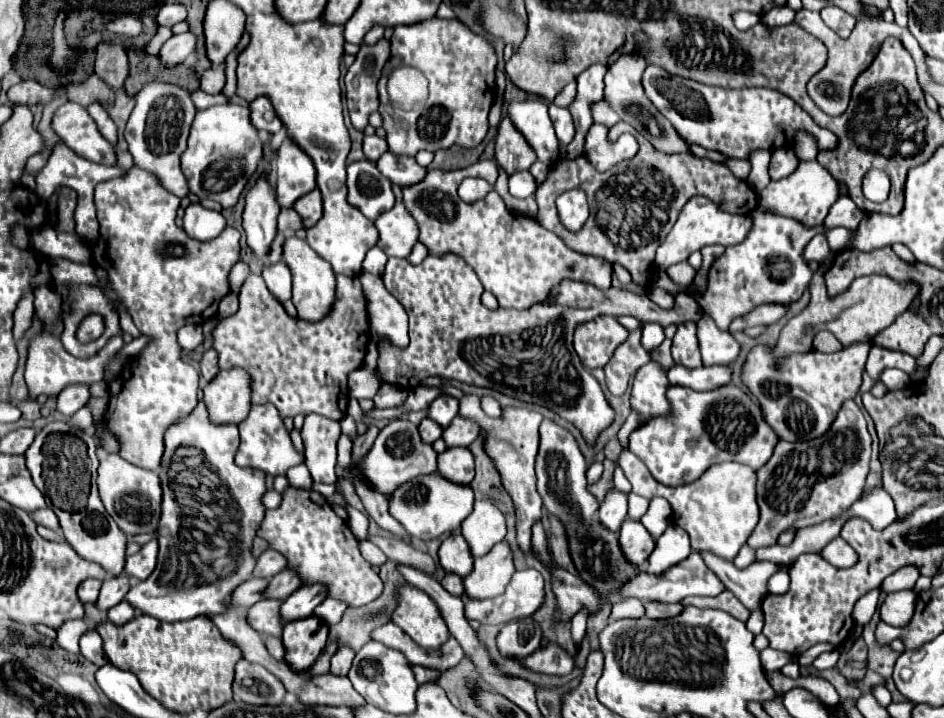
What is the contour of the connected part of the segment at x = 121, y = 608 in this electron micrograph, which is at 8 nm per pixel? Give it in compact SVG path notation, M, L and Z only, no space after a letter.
M119 602L119 606L113 606L109 612L107 612L107 616L109 616L109 620L111 622L115 622L115 624L125 624L125 622L129 622L133 616L135 616L135 610L133 610L133 606L129 604L129 602Z

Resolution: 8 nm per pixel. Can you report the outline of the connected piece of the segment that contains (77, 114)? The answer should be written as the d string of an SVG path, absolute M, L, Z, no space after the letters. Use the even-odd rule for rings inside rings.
M65 102L61 108L57 108L53 116L53 130L79 156L97 164L117 164L113 144L99 132L95 120L81 104Z

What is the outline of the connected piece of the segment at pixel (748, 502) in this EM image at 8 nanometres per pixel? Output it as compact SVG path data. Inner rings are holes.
M625 448L619 456L619 464L627 476L627 480L633 486L633 492L645 498L663 496L669 500L673 508L673 522L677 526L683 526L691 536L691 548L697 552L713 552L725 560L733 560L741 546L747 542L749 534L759 522L759 506L757 506L757 474L751 466L739 464L739 462L723 462L715 464L705 470L701 478L697 478L691 484L669 488L665 484L659 484L647 466L629 450Z

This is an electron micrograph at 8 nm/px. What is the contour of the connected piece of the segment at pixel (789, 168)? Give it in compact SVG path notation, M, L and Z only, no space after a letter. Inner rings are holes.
M783 146L783 148L773 150L773 158L771 158L771 164L769 164L771 180L779 180L779 178L789 176L795 170L795 164L799 164L799 162L797 162L791 146Z

